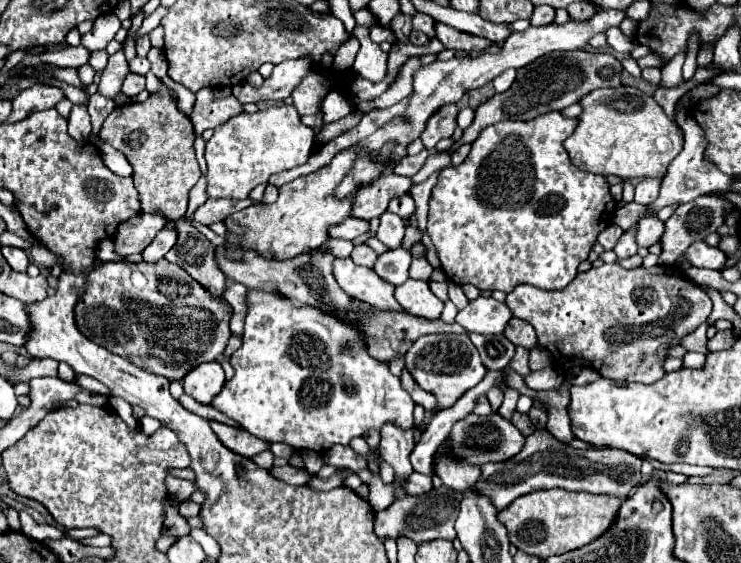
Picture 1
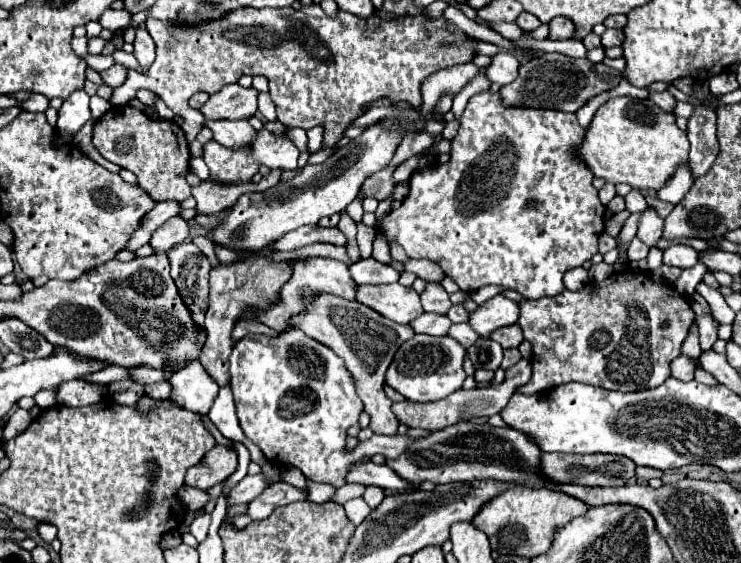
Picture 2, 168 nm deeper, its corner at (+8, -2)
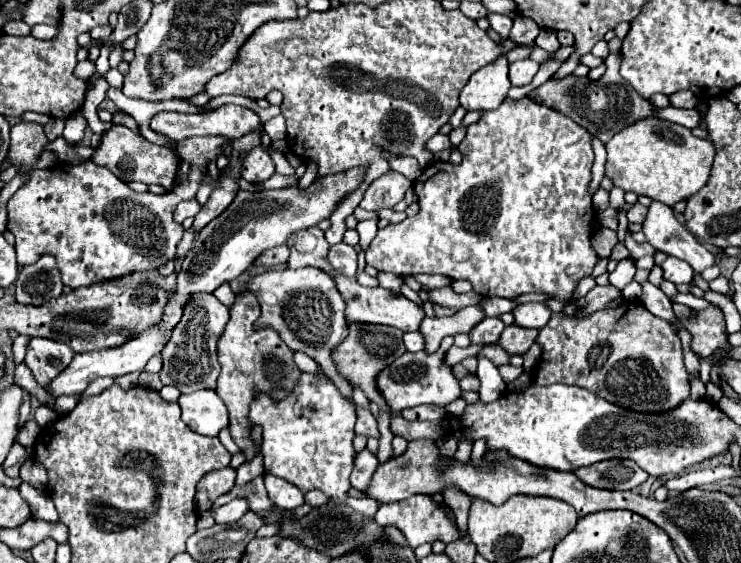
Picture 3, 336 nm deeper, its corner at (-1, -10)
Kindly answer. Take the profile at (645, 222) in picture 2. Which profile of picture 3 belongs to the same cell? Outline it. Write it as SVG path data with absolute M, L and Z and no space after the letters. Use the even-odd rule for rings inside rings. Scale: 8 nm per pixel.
M652 202L644 220L646 240L660 252L696 264L696 272L702 274L706 268L716 266L716 256L706 250L684 226L674 218L672 208L662 202Z

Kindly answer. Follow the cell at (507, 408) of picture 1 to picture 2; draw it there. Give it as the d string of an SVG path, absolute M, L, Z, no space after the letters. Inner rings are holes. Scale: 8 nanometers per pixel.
M619 272L605 278L603 282L589 282L577 292L565 290L553 298L519 302L519 308L519 326L523 328L525 340L533 346L533 374L531 380L519 388L519 392L523 394L535 394L539 390L567 382L583 382L619 392L655 388L671 376L669 364L681 354L681 344L695 320L687 298L677 294L671 284L653 282L651 274L647 272L641 272L637 276L633 276L631 272Z

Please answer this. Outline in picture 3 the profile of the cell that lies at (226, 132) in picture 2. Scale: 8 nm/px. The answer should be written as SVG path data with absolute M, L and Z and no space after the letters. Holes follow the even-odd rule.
M254 146L252 150L248 150L242 156L240 174L248 182L260 182L260 180L266 180L274 174L274 162L268 156L264 146Z

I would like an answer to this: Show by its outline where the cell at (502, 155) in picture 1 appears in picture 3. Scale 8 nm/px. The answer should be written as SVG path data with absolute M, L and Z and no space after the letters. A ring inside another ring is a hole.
M506 98L496 110L484 110L480 120L468 126L466 138L460 142L458 150L462 154L462 162L460 164L450 164L450 162L432 162L428 164L420 178L414 182L416 194L418 194L418 204L420 204L420 212L412 218L402 220L400 224L388 224L386 228L378 230L376 238L372 240L372 244L366 250L366 262L370 266L374 266L376 270L384 270L384 272L392 272L392 274L442 274L442 276L450 276L454 280L468 280L474 290L484 296L500 296L500 298L514 298L518 294L524 292L542 292L548 294L550 298L558 300L558 302L570 302L578 282L586 276L592 274L596 262L600 260L598 254L592 248L592 236L594 236L594 206L592 206L592 192L590 192L590 182L592 182L592 162L594 162L594 152L590 146L590 134L588 130L584 130L580 124L572 122L568 116L550 110L546 106L540 106L536 102L532 102L530 98L520 98L520 100L512 100Z

